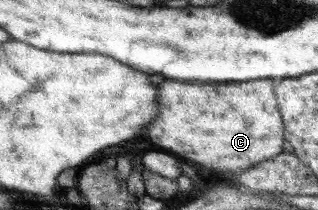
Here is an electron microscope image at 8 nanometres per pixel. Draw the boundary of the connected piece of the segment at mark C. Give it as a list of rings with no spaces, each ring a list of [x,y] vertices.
[[[274,79],[250,82],[160,83],[164,90],[164,114],[148,129],[150,140],[183,161],[190,160],[223,174],[248,170],[262,160],[282,154],[285,126],[278,112]]]

